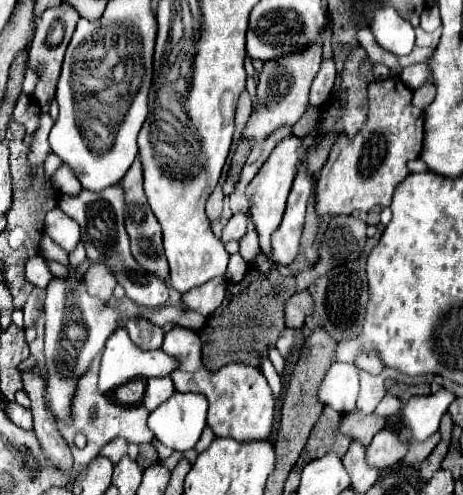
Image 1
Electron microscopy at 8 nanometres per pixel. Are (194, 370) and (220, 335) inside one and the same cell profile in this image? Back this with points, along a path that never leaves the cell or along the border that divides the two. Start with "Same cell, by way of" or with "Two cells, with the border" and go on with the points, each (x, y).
Two cells, with the border (200, 340), (202, 363), (210, 373), (218, 372), (232, 363), (248, 364), (249, 366), (261, 369)

